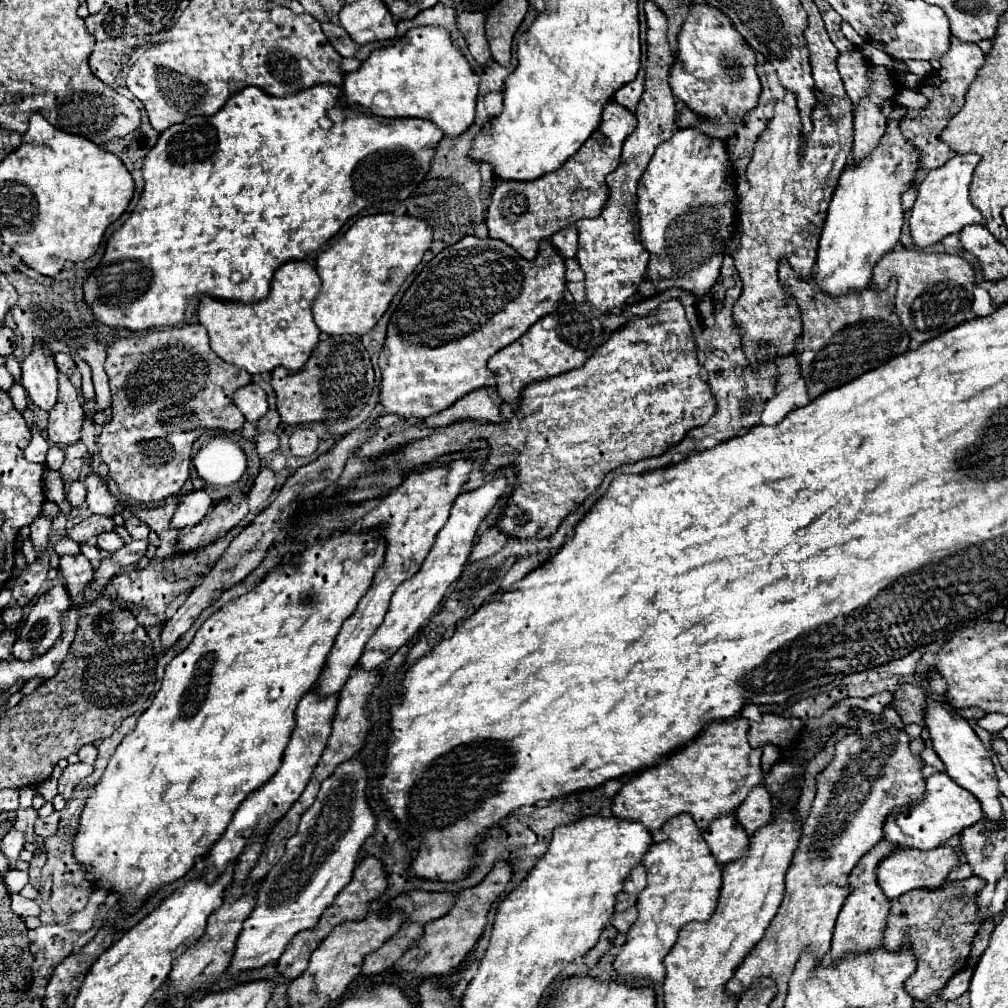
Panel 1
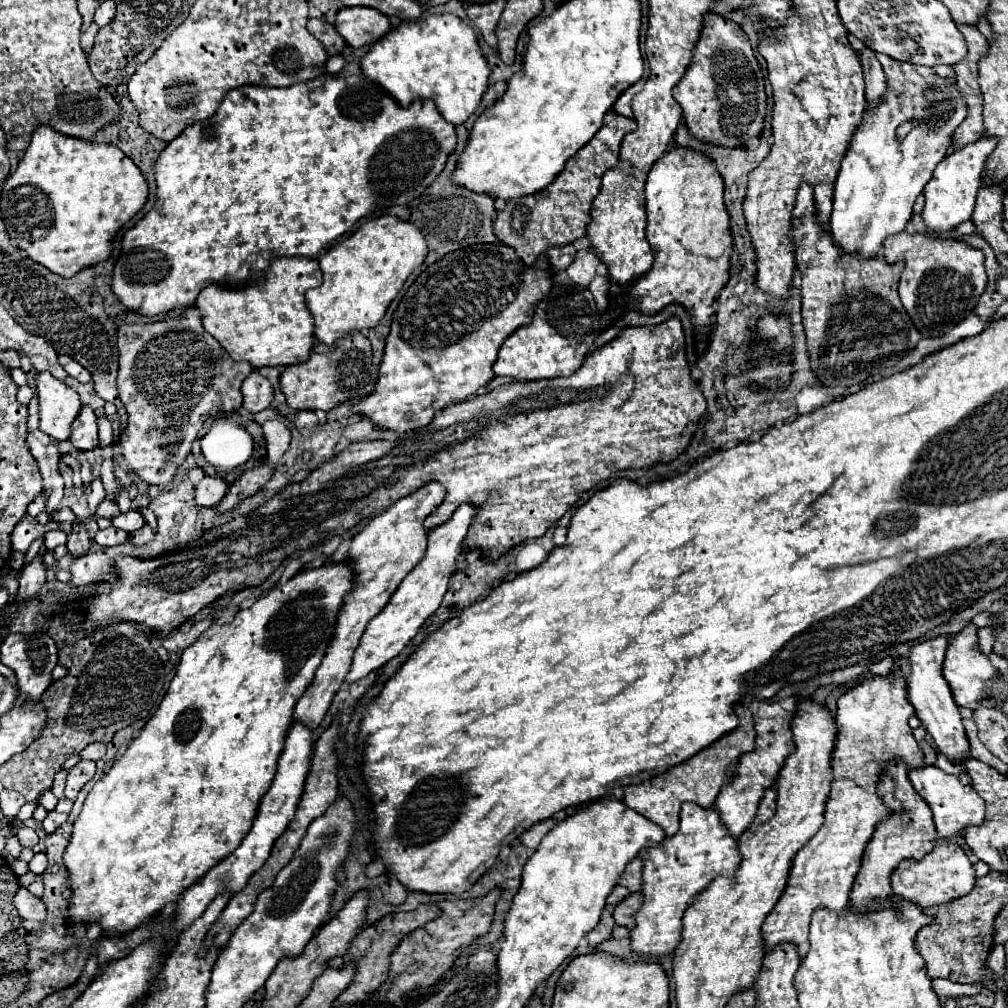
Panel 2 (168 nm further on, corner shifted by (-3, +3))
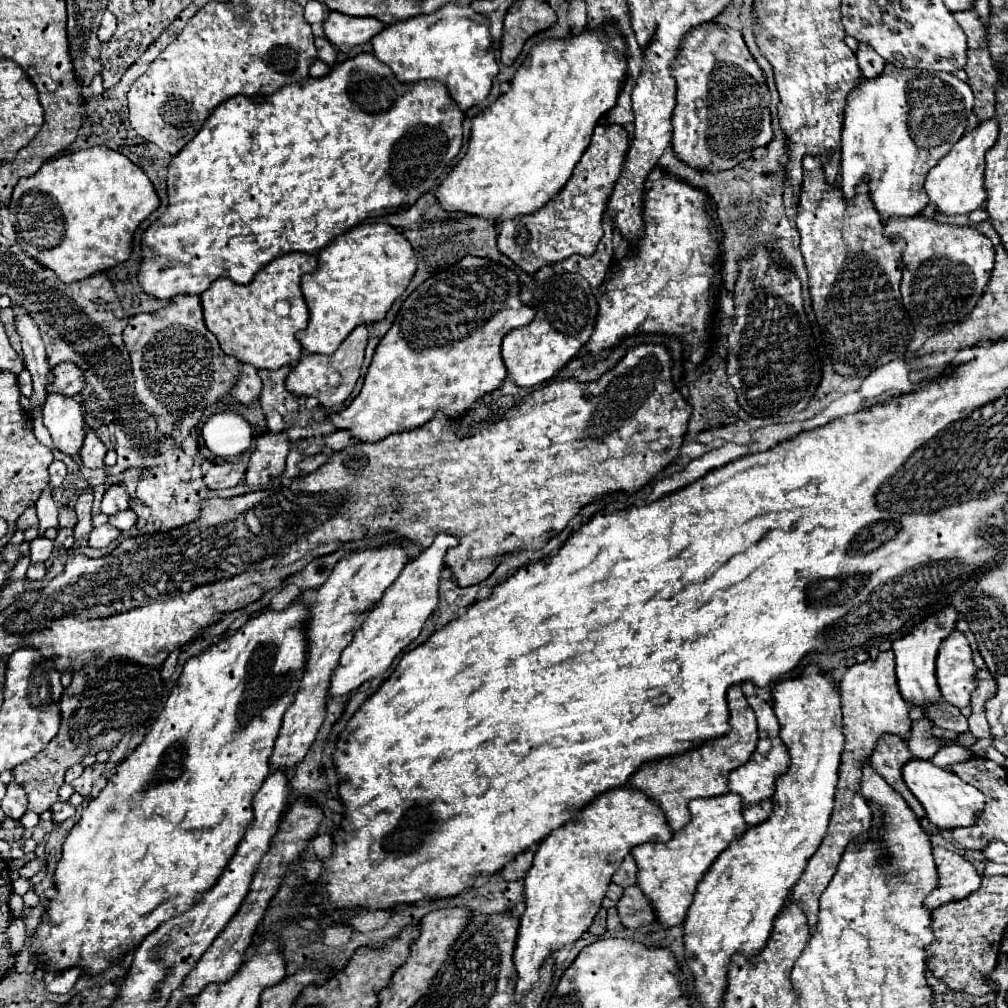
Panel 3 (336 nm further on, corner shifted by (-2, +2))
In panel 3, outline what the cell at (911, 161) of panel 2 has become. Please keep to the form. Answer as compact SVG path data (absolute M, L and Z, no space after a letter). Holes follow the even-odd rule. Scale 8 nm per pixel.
M886 65L884 71L874 81L860 79L858 87L846 99L844 125L842 125L842 193L846 199L854 197L854 189L864 175L870 177L870 197L882 217L912 217L924 211L930 203L924 191L924 177L932 165L936 165L950 147L962 137L968 127L968 117L972 115L974 95L968 83L956 79L944 71L920 71L920 69L900 69L896 65Z

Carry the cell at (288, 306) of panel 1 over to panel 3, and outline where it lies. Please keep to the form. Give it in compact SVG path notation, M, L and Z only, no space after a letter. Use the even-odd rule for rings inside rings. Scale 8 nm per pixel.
M286 253L268 263L260 273L254 277L250 285L234 285L230 279L218 279L206 289L206 293L200 295L202 309L204 309L204 323L210 333L216 335L222 351L226 355L236 357L240 363L250 363L256 369L280 369L284 365L290 365L292 361L300 359L302 345L296 339L296 333L306 329L308 325L308 307L304 303L302 291L300 291L300 279L306 273L312 273L316 269L316 255L310 253Z

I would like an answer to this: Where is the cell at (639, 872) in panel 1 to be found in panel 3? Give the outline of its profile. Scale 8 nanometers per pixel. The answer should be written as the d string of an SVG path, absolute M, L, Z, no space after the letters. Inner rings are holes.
M626 855L622 865L618 867L618 871L614 873L612 881L620 887L630 887L636 883L636 873L638 873L638 867L636 867L636 861L632 855Z

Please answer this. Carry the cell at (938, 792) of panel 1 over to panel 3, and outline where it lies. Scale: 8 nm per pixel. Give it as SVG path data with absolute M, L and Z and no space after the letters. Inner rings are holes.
M910 759L902 769L902 776L908 789L914 793L914 797L922 803L926 817L932 825L942 829L954 829L954 827L970 827L976 821L976 815L984 807L984 795L974 789L972 785L964 783L958 775L954 775L948 769L936 767L932 761L922 759Z

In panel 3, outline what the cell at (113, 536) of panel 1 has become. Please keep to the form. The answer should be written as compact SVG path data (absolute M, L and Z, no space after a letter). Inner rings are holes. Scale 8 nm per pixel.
M110 523L92 529L90 537L88 537L88 545L90 547L108 547L116 537L120 535L118 529L114 529Z

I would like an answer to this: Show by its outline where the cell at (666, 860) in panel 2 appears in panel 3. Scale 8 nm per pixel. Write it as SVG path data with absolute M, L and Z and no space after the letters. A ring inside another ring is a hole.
M726 793L714 799L694 799L690 801L688 809L692 813L692 821L676 831L670 841L656 845L646 843L632 849L632 855L638 863L638 885L646 897L650 897L658 923L664 927L684 921L702 875L708 871L714 859L748 829L742 817L742 799L738 799L736 793Z

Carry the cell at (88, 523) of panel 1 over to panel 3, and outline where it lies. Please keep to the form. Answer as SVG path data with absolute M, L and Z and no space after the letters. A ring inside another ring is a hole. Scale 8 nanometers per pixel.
M110 485L108 491L104 493L104 499L102 499L102 513L106 515L114 515L118 511L124 511L130 507L130 495L126 491L124 485Z

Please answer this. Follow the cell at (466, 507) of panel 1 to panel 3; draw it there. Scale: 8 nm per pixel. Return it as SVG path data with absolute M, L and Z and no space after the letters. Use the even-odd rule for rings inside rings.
M436 537L434 543L428 549L424 549L418 559L406 563L394 585L386 589L380 603L374 607L374 611L370 611L364 625L360 625L352 643L342 651L340 665L334 671L334 677L330 679L328 689L330 697L348 695L350 691L358 689L364 681L370 681L386 673L396 655L420 635L424 621L430 617L430 613L438 603L438 583L440 573L444 569L444 555L450 547L456 545L458 545L456 537Z

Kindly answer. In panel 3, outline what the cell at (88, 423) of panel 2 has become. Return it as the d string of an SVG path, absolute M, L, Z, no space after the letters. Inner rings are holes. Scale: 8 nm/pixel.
M88 431L84 445L80 449L80 459L82 459L84 467L88 467L88 469L104 467L104 457L106 457L106 445L96 437L94 431Z

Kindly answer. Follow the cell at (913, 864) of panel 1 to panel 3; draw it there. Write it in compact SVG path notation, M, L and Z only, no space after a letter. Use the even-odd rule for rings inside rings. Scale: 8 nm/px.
M944 847L932 849L938 869L938 887L926 899L926 909L936 909L944 903L962 901L980 887L980 875L974 865L962 855Z

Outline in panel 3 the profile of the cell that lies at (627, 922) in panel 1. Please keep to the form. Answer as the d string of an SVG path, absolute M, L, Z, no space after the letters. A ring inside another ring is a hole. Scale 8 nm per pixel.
M638 885L624 889L624 895L618 901L616 909L624 927L640 927L656 921L654 909Z

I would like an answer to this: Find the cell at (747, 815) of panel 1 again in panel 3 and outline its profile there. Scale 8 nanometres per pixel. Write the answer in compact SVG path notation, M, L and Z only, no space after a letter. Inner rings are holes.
M770 799L760 801L760 803L754 803L750 807L744 807L744 819L746 819L746 823L750 827L766 821L770 817L770 813L772 813L772 801Z

